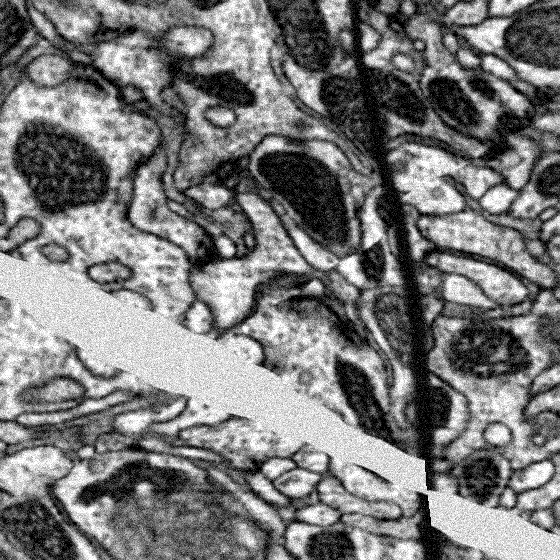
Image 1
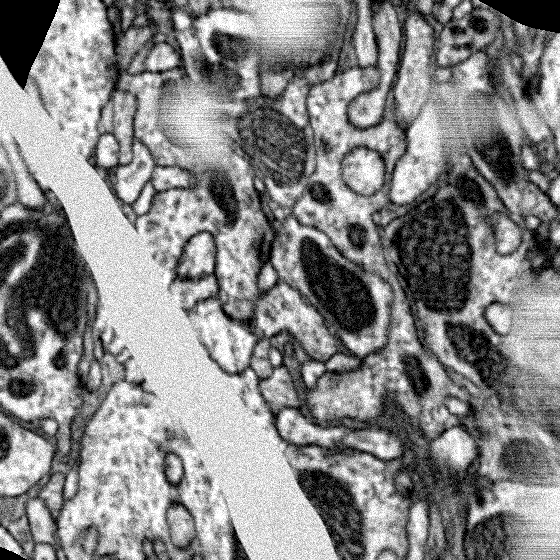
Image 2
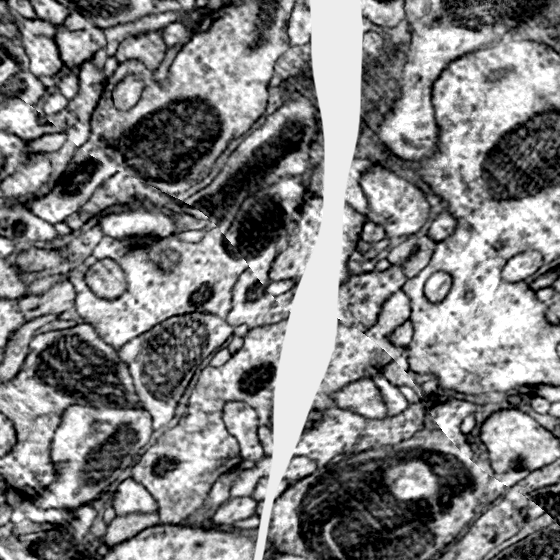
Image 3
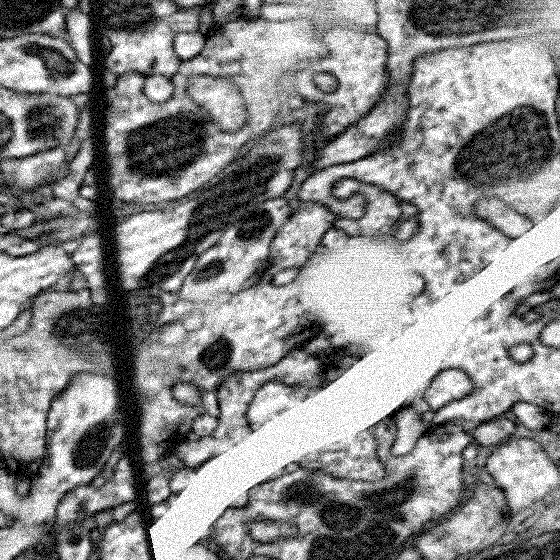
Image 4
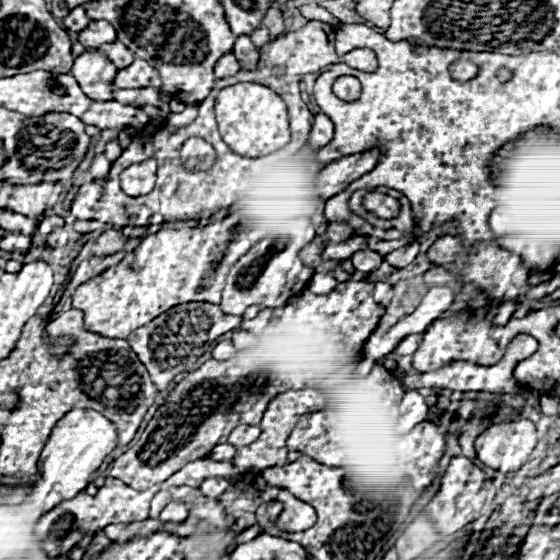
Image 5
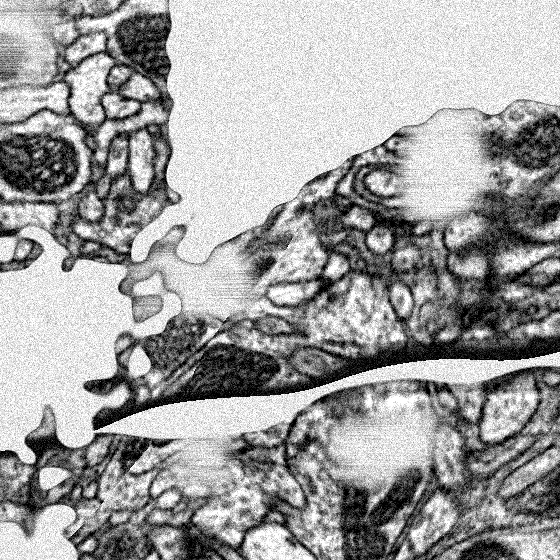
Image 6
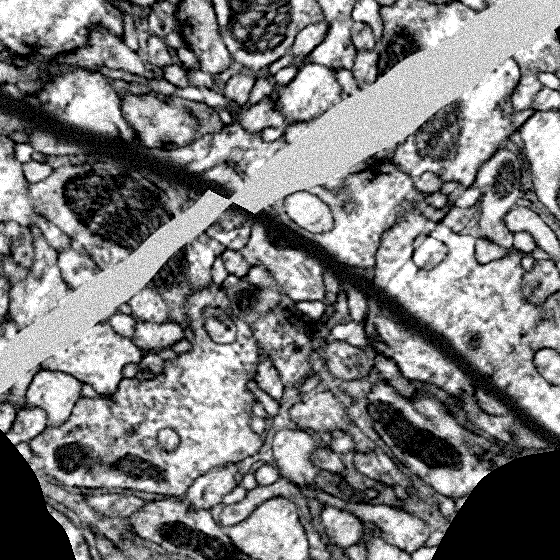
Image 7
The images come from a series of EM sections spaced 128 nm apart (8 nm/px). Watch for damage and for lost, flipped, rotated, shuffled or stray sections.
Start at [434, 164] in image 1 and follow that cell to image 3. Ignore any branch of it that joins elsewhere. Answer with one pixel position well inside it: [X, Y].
[135, 223]

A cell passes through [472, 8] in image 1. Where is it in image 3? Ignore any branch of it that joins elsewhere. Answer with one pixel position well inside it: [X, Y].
[75, 49]

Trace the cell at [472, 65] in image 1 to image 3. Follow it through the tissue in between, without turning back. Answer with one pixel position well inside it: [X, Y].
[58, 103]

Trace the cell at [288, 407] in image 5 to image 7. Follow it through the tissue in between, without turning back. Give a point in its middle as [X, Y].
[149, 338]

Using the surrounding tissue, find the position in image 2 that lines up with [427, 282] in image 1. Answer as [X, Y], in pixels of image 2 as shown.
[354, 98]

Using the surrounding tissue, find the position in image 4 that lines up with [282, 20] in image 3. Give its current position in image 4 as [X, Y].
[301, 30]

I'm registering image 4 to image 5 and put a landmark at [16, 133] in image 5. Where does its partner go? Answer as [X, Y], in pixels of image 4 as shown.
[14, 107]

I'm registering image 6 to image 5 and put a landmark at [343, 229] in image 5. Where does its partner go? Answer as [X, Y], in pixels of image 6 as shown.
[355, 201]

